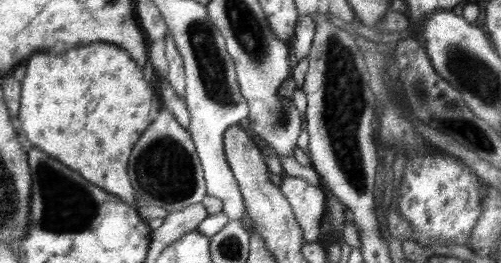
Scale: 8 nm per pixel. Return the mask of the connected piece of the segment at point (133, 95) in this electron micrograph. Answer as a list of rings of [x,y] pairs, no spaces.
[[[95,42],[87,47],[79,47],[79,49],[71,49],[67,51],[63,57],[51,57],[51,55],[43,55],[43,53],[37,53],[37,55],[31,55],[31,59],[27,61],[27,75],[21,83],[21,109],[19,109],[19,119],[21,119],[21,129],[25,133],[25,137],[33,143],[33,147],[45,151],[47,155],[51,155],[53,159],[61,161],[63,165],[67,165],[69,169],[77,171],[81,177],[84,177],[93,185],[101,187],[105,191],[116,195],[121,201],[128,203],[133,207],[138,206],[139,199],[136,197],[132,183],[128,176],[128,161],[133,146],[137,143],[137,139],[141,137],[143,131],[152,122],[149,118],[151,113],[151,105],[153,105],[153,94],[159,94],[158,83],[151,79],[155,85],[149,85],[145,83],[143,79],[143,73],[149,75],[149,71],[141,71],[135,61],[129,57],[126,51],[123,51],[121,47],[113,45],[112,43]]]

